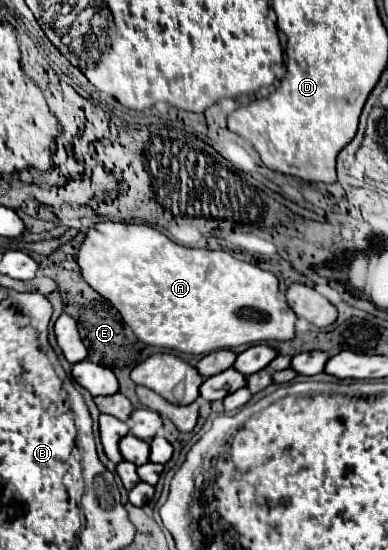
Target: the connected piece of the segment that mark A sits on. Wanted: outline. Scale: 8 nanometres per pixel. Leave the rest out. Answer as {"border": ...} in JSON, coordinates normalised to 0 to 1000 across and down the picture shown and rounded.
{"border":[[[255,404],[229,411],[219,436],[209,440],[198,462],[198,480],[209,491],[214,509],[245,527],[255,531],[265,542],[276,542],[317,575],[317,585],[343,600],[343,607],[353,611],[353,618],[384,625],[384,629],[410,629],[410,633],[430,633],[430,636],[451,636],[451,640],[472,640],[472,644],[544,644],[554,636],[595,636],[611,633],[621,625],[668,625],[668,622],[693,622],[693,618],[750,618],[760,611],[760,567],[750,567],[750,560],[740,556],[735,542],[719,535],[719,516],[714,505],[698,495],[683,495],[652,480],[606,473],[595,462],[585,462],[580,455],[508,455],[508,451],[477,451],[466,444],[451,444],[446,436],[436,436],[420,422],[374,411],[374,407],[322,407],[322,404]]]}

